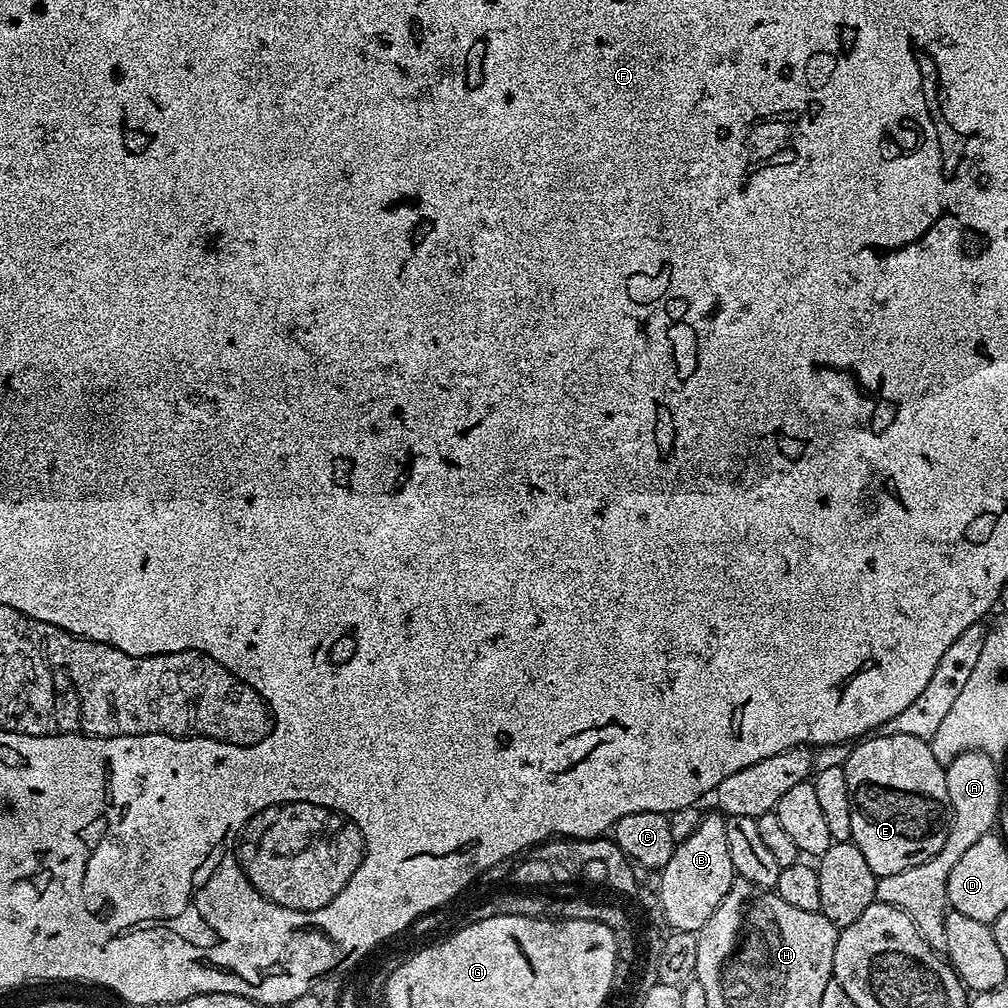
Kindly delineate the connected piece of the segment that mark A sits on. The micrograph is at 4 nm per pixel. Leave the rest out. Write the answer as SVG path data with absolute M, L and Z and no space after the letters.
M963 752L955 756L944 770L946 790L950 794L952 821L950 830L946 834L946 842L942 842L942 850L938 850L934 858L926 862L918 862L918 866L910 866L910 870L898 870L898 874L886 874L879 877L876 882L877 901L902 910L902 914L909 916L914 926L918 926L922 938L926 938L929 946L937 950L943 950L946 946L946 917L950 911L946 886L950 882L950 870L954 870L962 854L966 854L966 850L970 850L970 846L974 846L978 838L989 835L995 829L992 827L995 826L996 819L1000 816L1000 772L996 769L996 764L997 761L984 752Z

